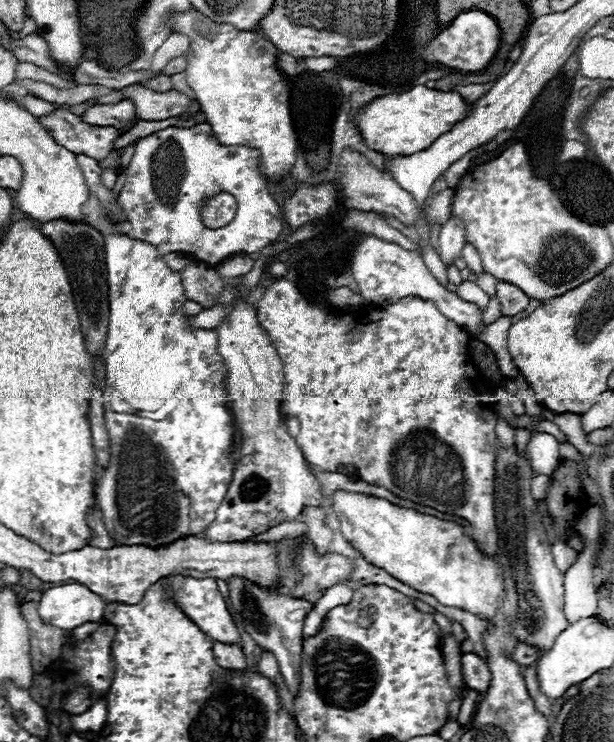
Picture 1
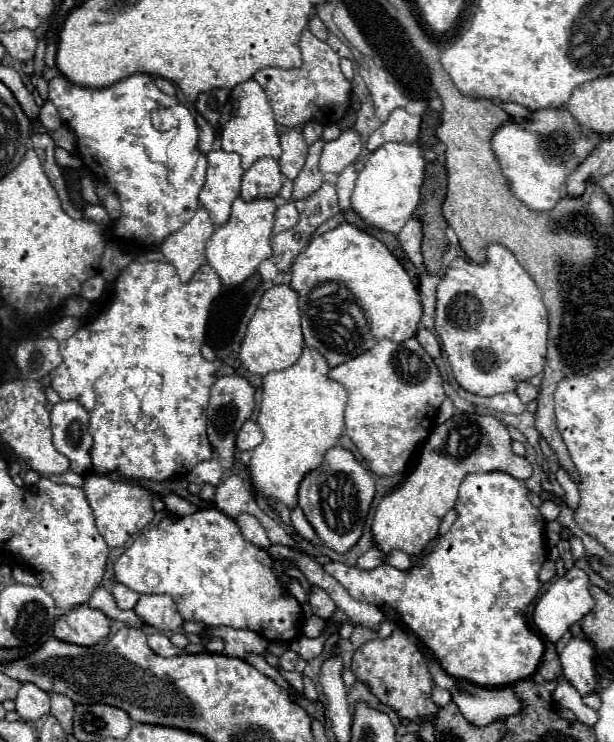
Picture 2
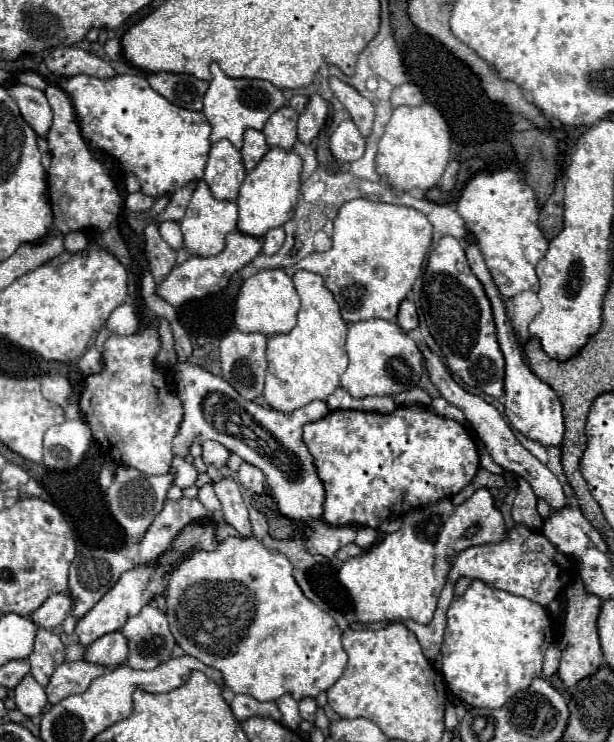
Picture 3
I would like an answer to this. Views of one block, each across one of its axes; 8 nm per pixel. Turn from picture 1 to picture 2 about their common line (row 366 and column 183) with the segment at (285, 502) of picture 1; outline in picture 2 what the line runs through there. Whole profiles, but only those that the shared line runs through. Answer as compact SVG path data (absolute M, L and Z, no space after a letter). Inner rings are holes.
M200 206L194 218L182 230L170 234L160 244L160 252L176 268L182 282L188 282L192 274L206 262L204 246L214 230L216 226L212 224L208 210Z

